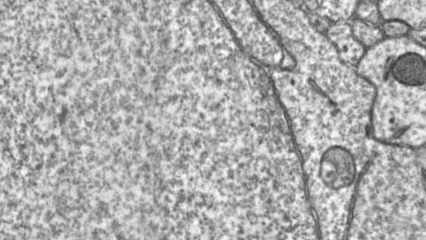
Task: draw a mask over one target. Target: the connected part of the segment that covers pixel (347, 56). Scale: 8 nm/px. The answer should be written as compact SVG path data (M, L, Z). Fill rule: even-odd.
M332 22L325 34L336 46L340 59L344 63L356 67L367 47L353 36L351 22Z

